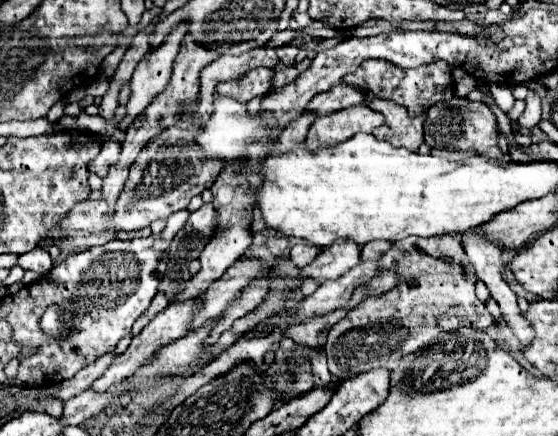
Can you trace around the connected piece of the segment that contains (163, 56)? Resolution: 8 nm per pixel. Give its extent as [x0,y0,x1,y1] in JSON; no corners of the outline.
[116,20,190,130]

